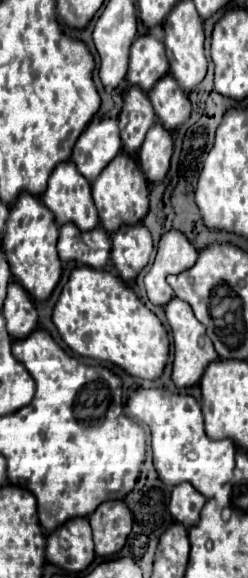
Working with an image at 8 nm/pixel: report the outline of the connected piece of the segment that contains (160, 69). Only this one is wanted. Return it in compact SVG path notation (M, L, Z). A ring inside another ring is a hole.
M150 34L138 36L130 50L130 68L126 80L148 92L164 74L168 74L164 42L156 40Z

